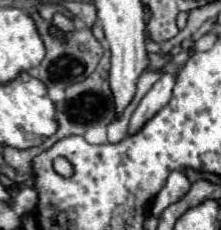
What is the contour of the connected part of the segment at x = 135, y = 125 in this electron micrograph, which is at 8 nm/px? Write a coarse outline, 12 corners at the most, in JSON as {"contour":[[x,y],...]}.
{"contour":[[175,75],[151,87],[131,115],[129,135],[135,135],[165,103]]}

